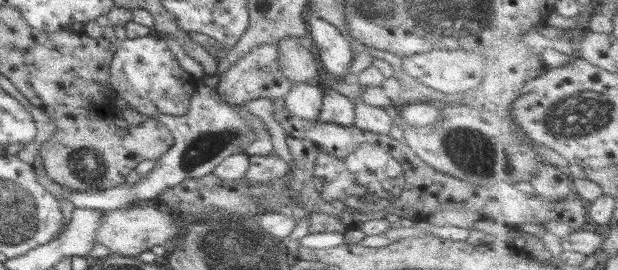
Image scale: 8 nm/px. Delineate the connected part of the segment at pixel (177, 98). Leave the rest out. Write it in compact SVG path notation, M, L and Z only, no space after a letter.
M153 33L117 41L109 68L110 89L123 98L128 108L143 116L156 114L181 116L188 109L193 94L193 76L184 72L167 49L165 41Z

